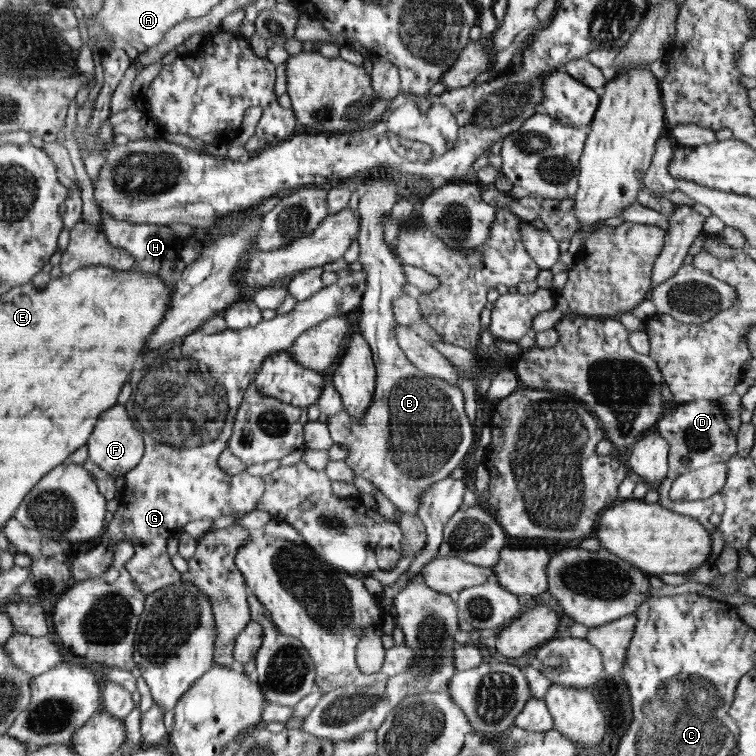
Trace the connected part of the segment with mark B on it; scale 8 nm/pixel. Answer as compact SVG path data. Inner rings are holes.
M390 174L385 179L368 180L363 184L362 193L359 197L359 249L360 258L364 272L367 273L367 292L364 292L363 302L360 307L360 333L368 340L374 353L376 374L375 398L372 398L372 406L364 411L364 415L358 419L350 417L346 409L330 415L327 426L332 440L336 444L342 444L347 451L345 464L358 476L370 481L376 489L384 493L384 496L394 503L397 514L417 514L419 497L426 488L432 484L451 477L456 466L466 458L470 452L470 446L474 442L471 421L468 420L467 412L464 412L464 398L462 391L456 385L448 383L442 377L435 377L420 370L416 363L409 359L400 348L396 336L394 336L394 325L396 319L393 313L392 301L396 300L405 292L404 285L408 282L404 276L404 268L398 258L394 256L384 240L385 220L391 213L398 198L398 186L392 181Z

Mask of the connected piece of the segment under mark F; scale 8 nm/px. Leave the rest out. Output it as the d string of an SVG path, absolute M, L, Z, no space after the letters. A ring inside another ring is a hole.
M124 406L110 408L108 412L100 415L100 422L96 423L92 431L92 440L88 440L89 460L102 468L110 477L124 477L131 472L142 460L142 452L146 452L146 442L142 442L142 434L131 420L131 415L126 414Z

